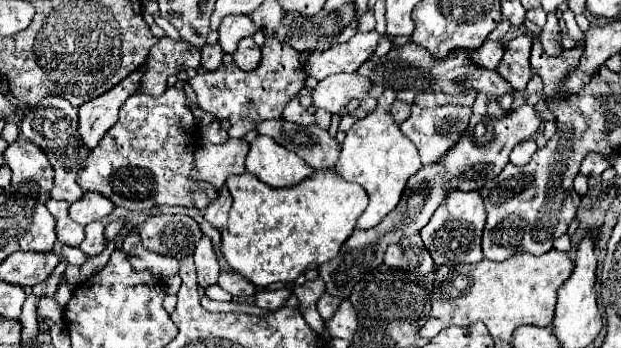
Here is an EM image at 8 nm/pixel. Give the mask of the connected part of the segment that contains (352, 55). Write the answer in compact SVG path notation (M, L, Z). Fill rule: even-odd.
M356 32L348 42L334 44L324 52L310 52L308 60L302 64L304 74L322 80L338 72L356 72L358 66L374 54L374 48L382 36L378 32Z

